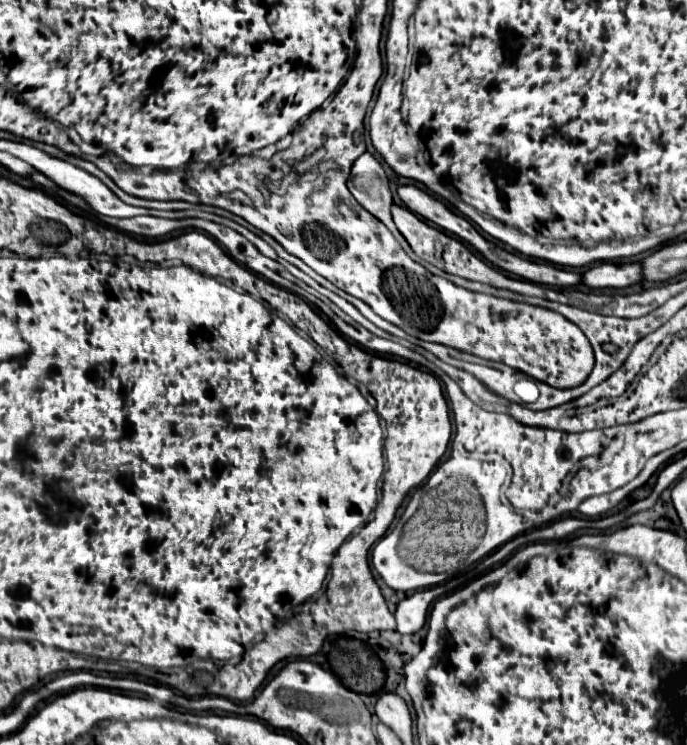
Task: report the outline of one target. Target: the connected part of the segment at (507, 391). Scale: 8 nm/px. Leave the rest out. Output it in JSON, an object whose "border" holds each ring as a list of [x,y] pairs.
{"border":[[[477,357],[477,379],[481,379],[485,385],[489,385],[489,389],[509,401],[515,401],[515,393],[513,393],[513,385],[519,379],[525,379],[525,375],[513,367],[507,367],[505,363],[497,363],[497,361],[487,361],[487,359],[479,359]]]}

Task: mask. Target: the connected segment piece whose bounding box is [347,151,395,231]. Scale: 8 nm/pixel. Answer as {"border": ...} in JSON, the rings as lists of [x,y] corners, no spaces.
{"border":[[[365,151],[353,163],[347,187],[353,197],[367,207],[369,213],[373,213],[379,221],[389,227],[389,231],[395,229],[395,223],[391,219],[393,197],[389,191],[389,181],[381,163],[369,151]]]}

